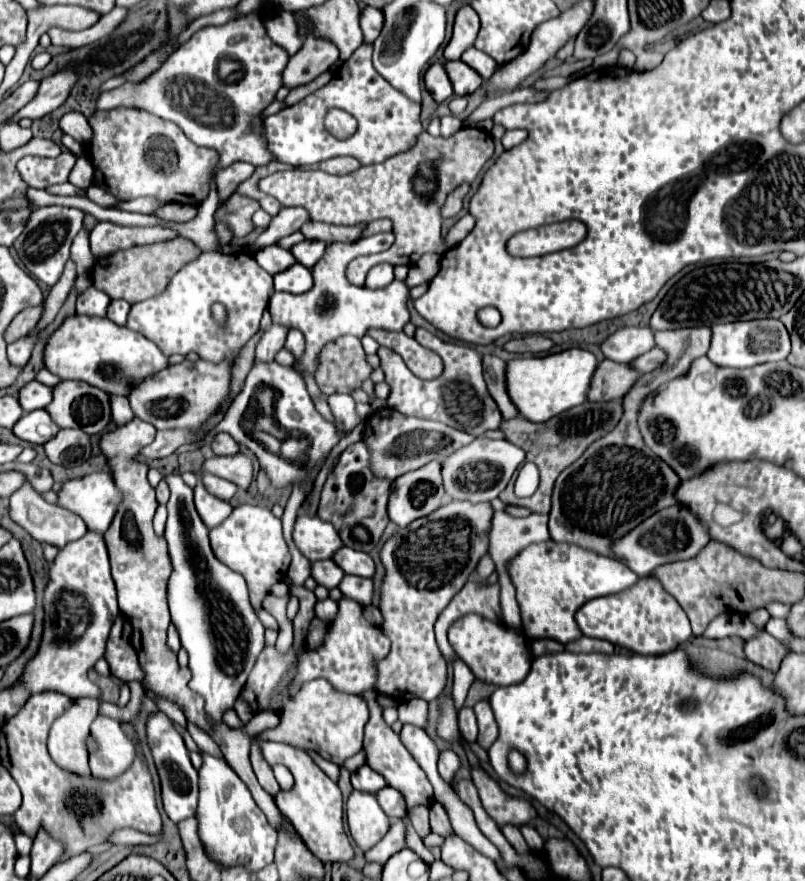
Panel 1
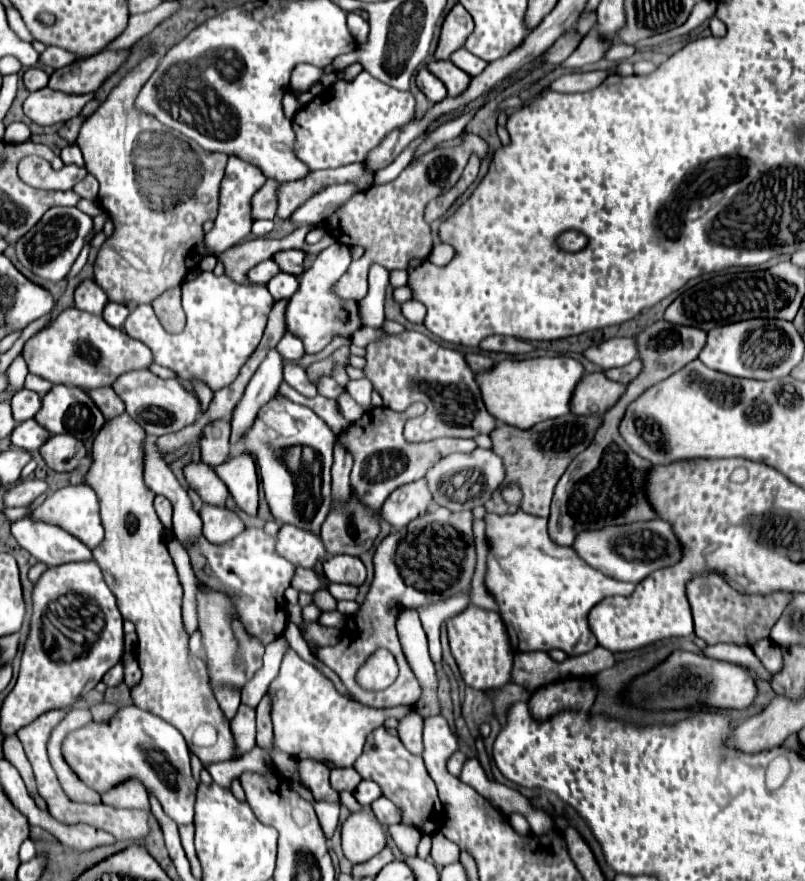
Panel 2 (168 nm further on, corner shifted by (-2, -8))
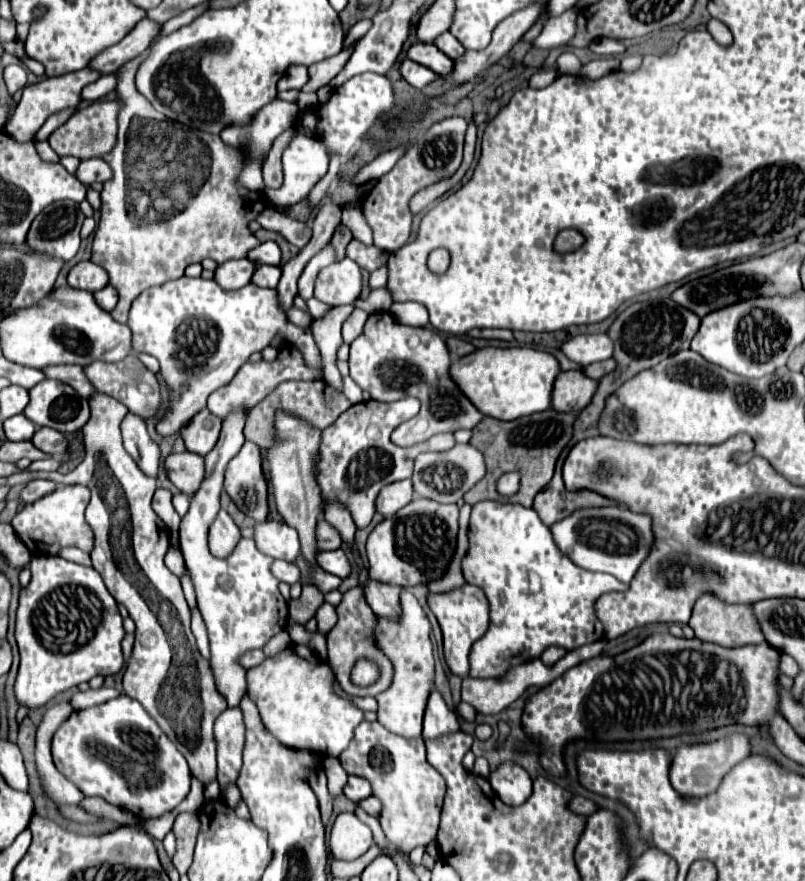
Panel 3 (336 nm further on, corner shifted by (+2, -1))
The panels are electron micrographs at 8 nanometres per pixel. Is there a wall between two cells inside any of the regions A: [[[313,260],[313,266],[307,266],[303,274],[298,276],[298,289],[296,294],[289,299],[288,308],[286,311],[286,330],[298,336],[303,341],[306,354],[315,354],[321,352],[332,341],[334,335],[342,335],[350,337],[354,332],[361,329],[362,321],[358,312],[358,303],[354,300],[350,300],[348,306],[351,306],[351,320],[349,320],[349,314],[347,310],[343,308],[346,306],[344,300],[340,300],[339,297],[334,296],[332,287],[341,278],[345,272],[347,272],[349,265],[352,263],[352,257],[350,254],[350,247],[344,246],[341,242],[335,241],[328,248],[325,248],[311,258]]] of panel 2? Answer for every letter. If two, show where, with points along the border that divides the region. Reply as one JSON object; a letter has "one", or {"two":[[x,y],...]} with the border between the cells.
{"A":"one"}

